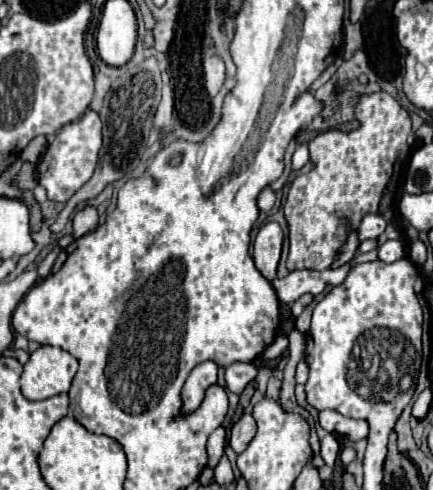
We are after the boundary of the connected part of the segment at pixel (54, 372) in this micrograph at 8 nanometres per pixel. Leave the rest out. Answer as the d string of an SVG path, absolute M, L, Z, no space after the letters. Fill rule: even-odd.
M41 345L31 353L21 375L21 393L29 401L43 401L67 393L77 373L77 359L51 345Z

